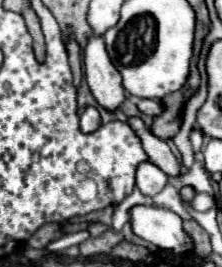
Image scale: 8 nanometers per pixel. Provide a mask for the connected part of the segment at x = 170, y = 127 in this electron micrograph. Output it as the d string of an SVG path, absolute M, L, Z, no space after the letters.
M187 82L181 90L177 90L177 94L169 94L169 98L161 100L163 104L163 114L155 118L151 130L157 138L161 140L169 140L179 132L181 126L181 110L183 104L189 100L189 96L193 96L193 92L197 90L199 82Z

